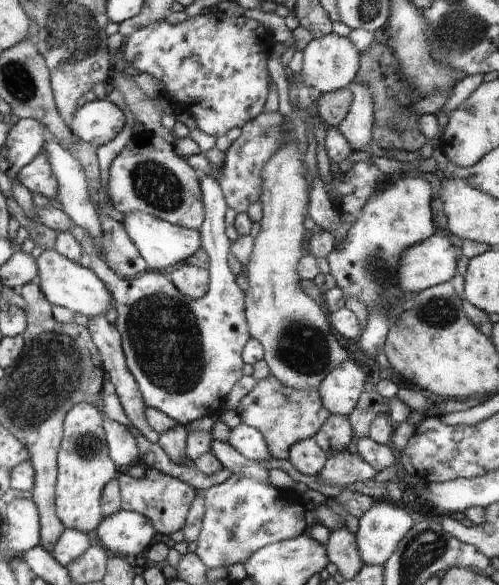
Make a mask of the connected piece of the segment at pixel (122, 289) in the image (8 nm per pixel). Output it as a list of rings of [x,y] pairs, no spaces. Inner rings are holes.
[[[202,173],[201,186],[204,193],[205,220],[204,226],[200,227],[199,231],[202,237],[201,248],[207,252],[210,264],[207,268],[209,287],[202,298],[192,300],[186,296],[162,271],[146,271],[134,280],[119,277],[104,260],[98,258],[94,244],[92,244],[92,236],[88,236],[88,232],[84,228],[72,222],[69,230],[82,249],[78,262],[83,267],[97,273],[97,276],[109,288],[114,302],[116,302],[118,318],[115,326],[121,334],[121,346],[128,370],[138,384],[144,404],[150,408],[162,410],[177,424],[184,426],[203,416],[217,417],[224,410],[228,392],[242,378],[242,366],[245,365],[245,361],[242,360],[241,355],[245,344],[251,338],[248,315],[245,312],[245,292],[236,284],[235,276],[228,264],[228,254],[232,247],[224,223],[228,206],[222,189],[214,177]]]

